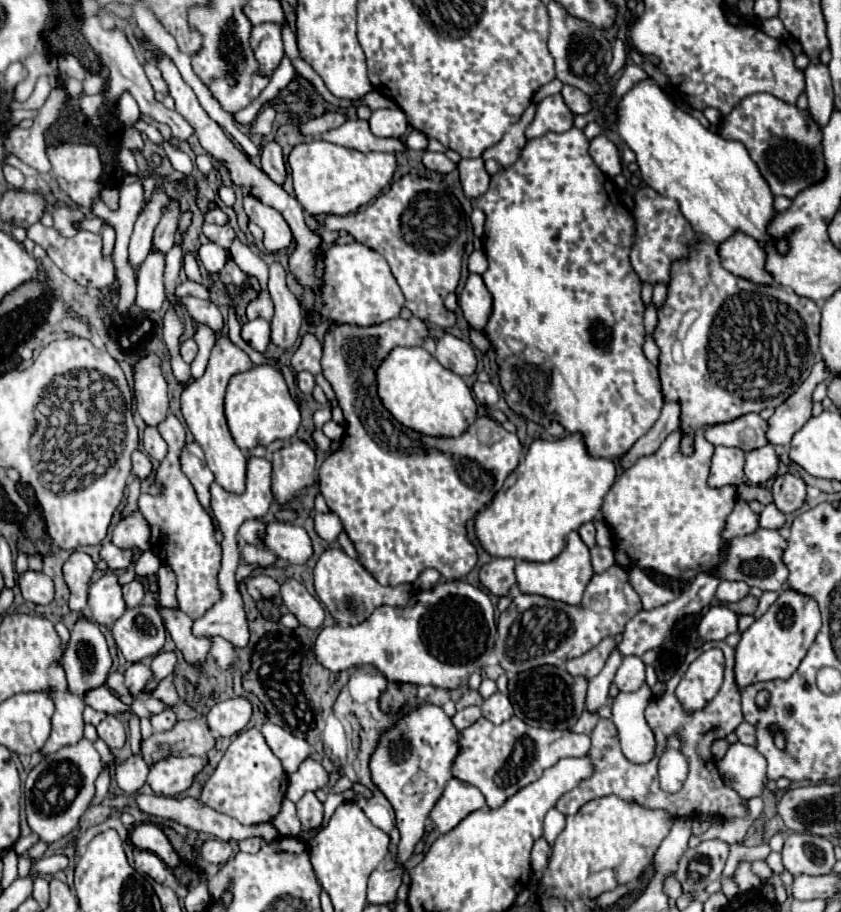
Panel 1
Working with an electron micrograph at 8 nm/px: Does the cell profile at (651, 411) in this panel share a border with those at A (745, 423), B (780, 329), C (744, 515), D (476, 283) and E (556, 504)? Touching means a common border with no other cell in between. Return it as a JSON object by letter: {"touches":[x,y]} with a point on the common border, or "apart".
{"A":"apart","B":{"touches":[660,383]},"C":"apart","D":{"touches":[491,302]},"E":{"touches":[586,449]}}

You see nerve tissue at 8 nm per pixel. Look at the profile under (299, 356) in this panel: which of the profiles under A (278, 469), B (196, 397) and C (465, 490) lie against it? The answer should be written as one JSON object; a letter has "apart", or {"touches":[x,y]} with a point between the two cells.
{"A":"apart","B":"apart","C":{"touches":[320,358]}}

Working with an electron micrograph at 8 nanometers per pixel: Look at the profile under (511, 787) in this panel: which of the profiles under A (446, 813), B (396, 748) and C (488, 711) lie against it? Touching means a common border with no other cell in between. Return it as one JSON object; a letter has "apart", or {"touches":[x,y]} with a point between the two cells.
{"A":{"touches":[471,785]},"B":{"touches":[457,752]},"C":{"touches":[496,723]}}

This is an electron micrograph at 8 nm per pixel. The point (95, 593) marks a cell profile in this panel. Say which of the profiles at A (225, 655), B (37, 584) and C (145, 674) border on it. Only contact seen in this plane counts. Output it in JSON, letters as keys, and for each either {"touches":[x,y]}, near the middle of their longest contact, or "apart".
{"A":"apart","B":"apart","C":"apart"}

